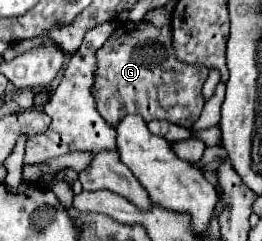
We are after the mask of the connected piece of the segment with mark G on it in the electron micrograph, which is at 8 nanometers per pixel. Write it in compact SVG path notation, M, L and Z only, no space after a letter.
M145 21L123 23L113 31L109 41L105 41L105 45L101 49L97 49L95 57L97 57L97 71L95 71L95 83L91 87L91 93L97 103L97 111L109 125L115 127L121 121L121 117L137 113L147 123L153 121L153 119L149 119L149 115L165 115L163 117L165 121L191 129L191 125L201 115L201 109L205 103L203 95L201 95L201 87L207 79L207 69L203 65L181 65L181 61L177 61L173 57L169 25L157 29Z

